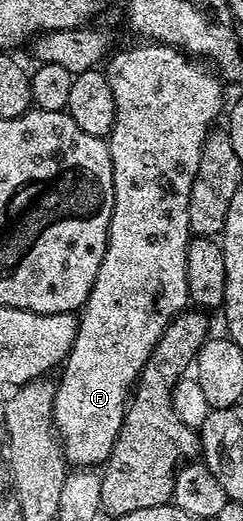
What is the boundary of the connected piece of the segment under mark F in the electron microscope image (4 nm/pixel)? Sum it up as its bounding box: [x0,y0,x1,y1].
[53,43,223,467]

